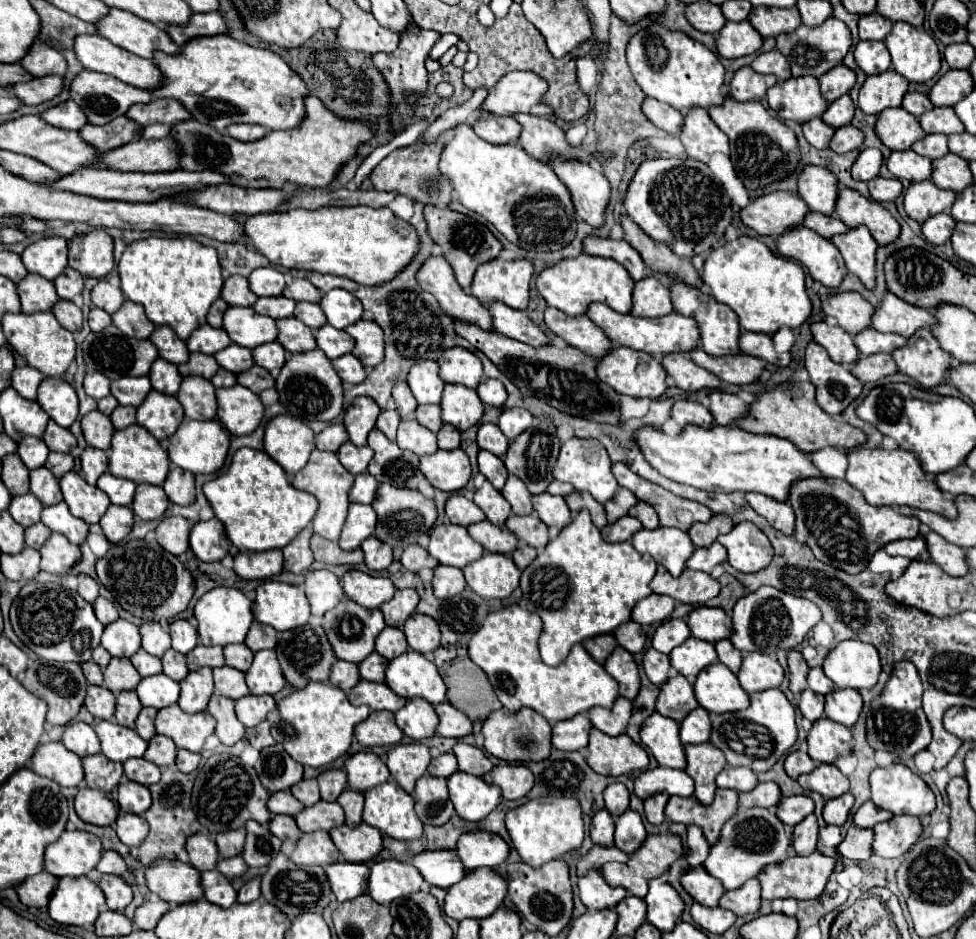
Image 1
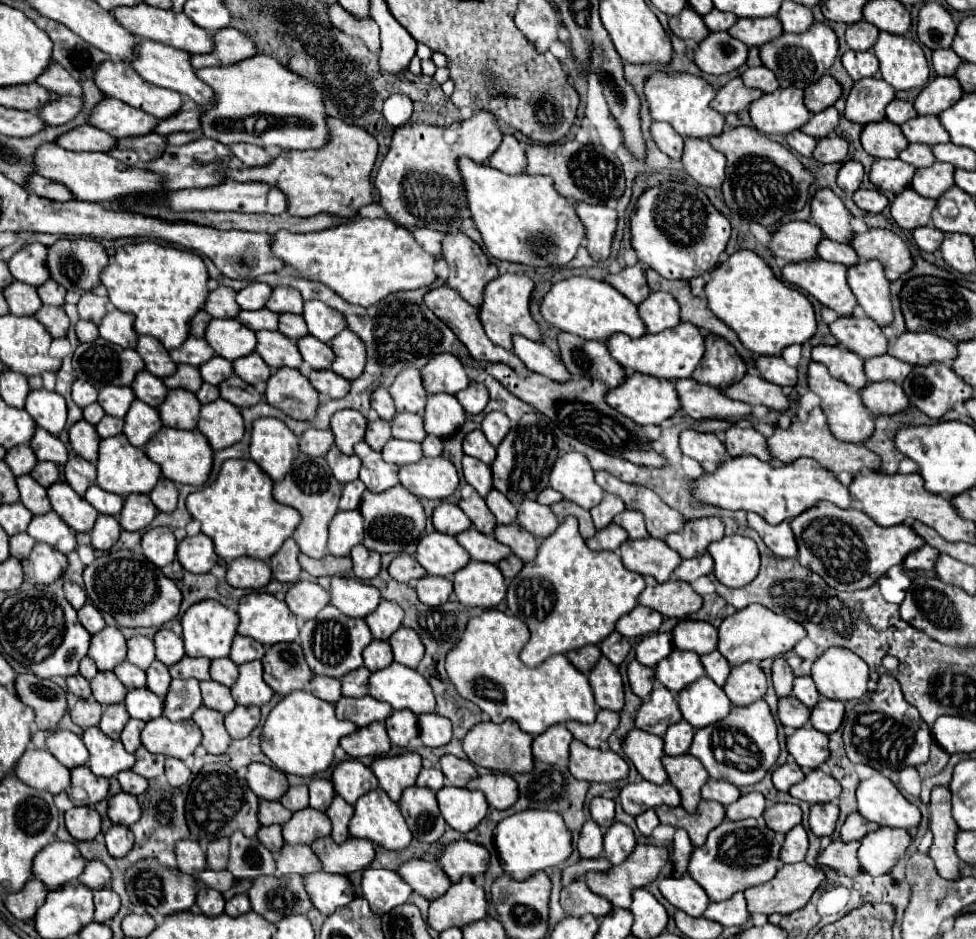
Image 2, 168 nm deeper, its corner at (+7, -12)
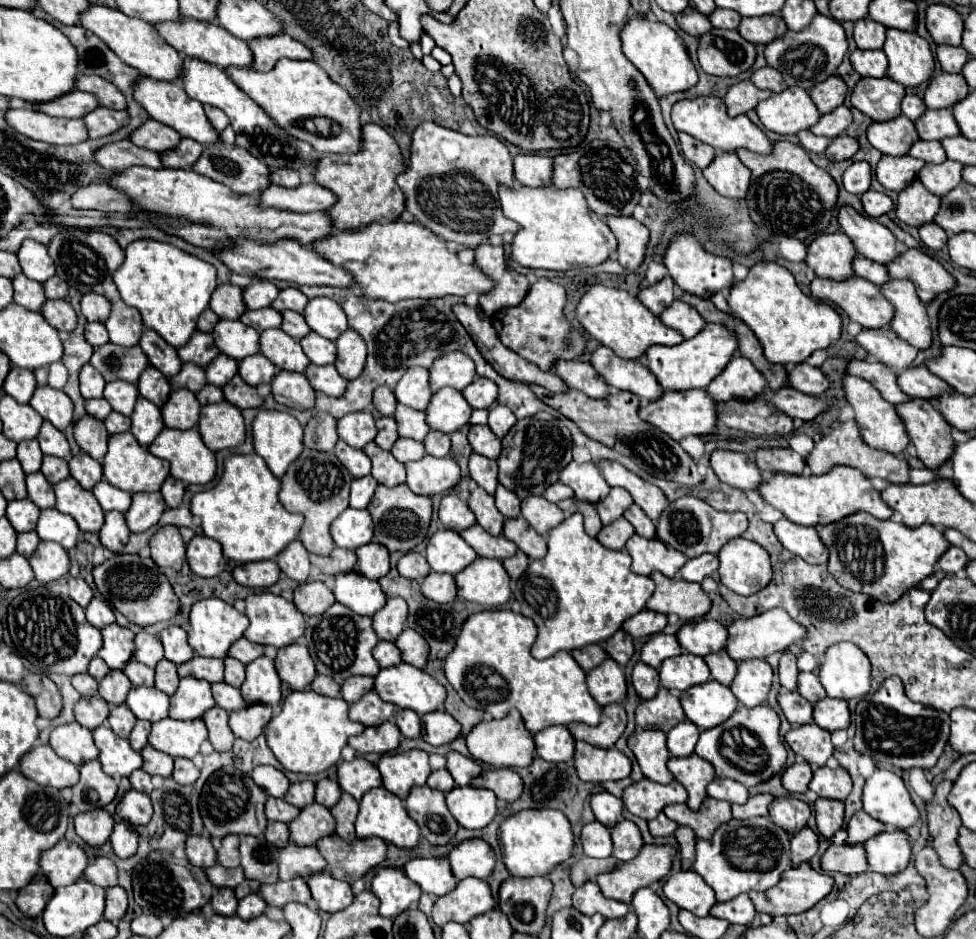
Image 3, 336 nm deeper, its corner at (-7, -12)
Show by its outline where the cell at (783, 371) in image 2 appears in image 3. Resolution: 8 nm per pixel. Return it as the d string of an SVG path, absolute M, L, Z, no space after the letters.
M799 363L799 365L791 367L789 369L789 381L791 381L793 389L807 393L807 395L815 395L815 397L823 395L829 389L829 381L823 375L823 371L815 369L807 363Z

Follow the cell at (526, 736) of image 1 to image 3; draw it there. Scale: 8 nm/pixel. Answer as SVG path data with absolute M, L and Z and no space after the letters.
M511 709L507 717L503 717L501 721L481 721L479 725L475 725L469 735L465 737L467 741L467 749L471 753L473 759L483 761L491 767L527 767L533 761L535 755L535 743L531 733L527 733L521 715Z

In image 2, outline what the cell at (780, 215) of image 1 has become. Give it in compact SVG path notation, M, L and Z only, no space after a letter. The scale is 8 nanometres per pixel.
M787 221L771 233L767 247L775 257L783 257L791 263L811 261L817 257L815 247L821 237L821 229L811 221Z

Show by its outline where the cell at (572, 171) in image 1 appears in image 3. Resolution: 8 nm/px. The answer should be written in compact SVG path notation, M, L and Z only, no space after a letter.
M609 217L607 225L617 237L619 243L617 257L621 267L635 271L645 259L649 229L643 223L639 223L635 217Z

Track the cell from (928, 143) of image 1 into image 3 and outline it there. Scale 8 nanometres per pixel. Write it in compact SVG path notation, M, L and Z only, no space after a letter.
M917 141L909 153L925 163L943 163L947 159L939 141Z

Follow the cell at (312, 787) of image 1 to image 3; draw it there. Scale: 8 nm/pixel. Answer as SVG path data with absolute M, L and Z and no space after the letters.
M297 781L289 787L289 791L283 797L287 803L291 803L293 807L303 809L307 803L315 801L315 783L313 781Z

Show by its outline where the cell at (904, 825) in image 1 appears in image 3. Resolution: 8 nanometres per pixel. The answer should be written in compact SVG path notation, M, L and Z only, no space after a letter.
M899 829L883 831L863 843L871 871L881 875L895 875L903 871L911 859L911 845L907 835Z

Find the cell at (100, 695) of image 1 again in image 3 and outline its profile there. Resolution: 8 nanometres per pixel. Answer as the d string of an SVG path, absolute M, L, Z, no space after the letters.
M99 695L95 697L81 697L77 703L75 703L75 721L81 723L83 727L87 729L95 729L99 725L103 725L109 717L109 705L105 699L101 699Z

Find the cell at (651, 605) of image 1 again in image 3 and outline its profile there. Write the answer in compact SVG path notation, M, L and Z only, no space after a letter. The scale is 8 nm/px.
M643 609L623 623L623 631L627 631L631 637L639 639L639 637L649 637L649 635L661 633L665 625L667 625L667 617L663 613Z

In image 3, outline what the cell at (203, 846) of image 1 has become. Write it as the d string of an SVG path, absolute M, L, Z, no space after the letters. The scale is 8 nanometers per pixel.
M205 835L187 837L185 853L187 853L187 859L191 861L191 865L203 867L203 869L217 863L217 855L215 855L215 849L211 845L211 839Z

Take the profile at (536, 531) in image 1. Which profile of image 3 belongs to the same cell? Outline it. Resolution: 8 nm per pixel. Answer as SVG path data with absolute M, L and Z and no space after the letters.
M523 517L507 519L503 525L503 535L513 541L529 559L539 559L547 551L545 539Z

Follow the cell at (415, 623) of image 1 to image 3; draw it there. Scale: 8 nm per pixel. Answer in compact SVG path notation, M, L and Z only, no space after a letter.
M403 629L401 635L397 637L395 645L401 651L401 659L413 667L423 669L429 657L429 647L427 641L413 629Z

